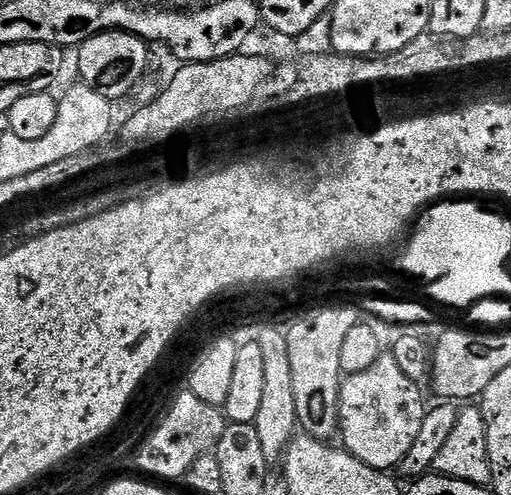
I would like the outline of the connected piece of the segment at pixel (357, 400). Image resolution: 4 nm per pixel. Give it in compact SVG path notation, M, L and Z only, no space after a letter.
M381 353L379 360L366 372L349 374L340 384L340 418L339 437L344 437L343 449L353 454L362 464L366 464L375 470L392 472L400 465L400 461L410 452L418 431L422 429L422 420L426 413L424 406L424 394L419 390L417 379L406 376L399 362L391 353Z

